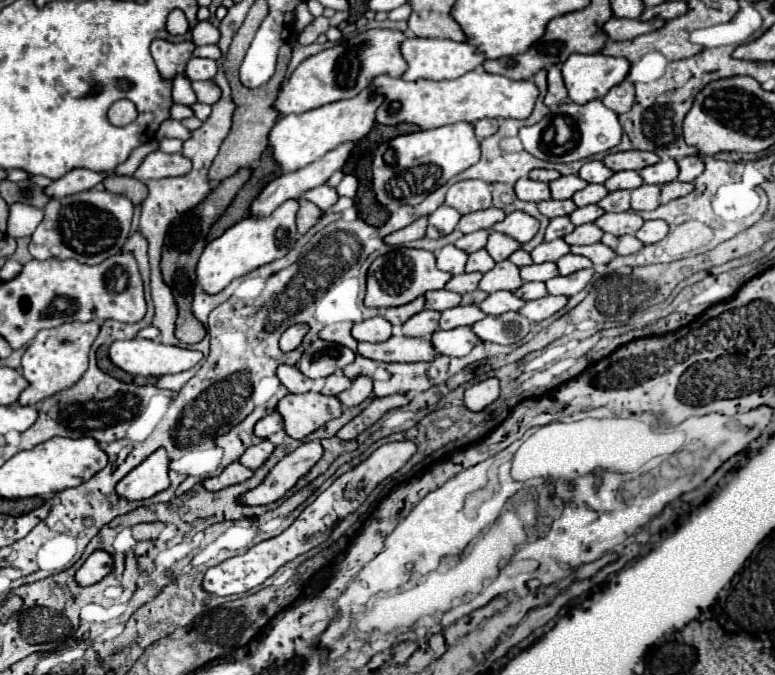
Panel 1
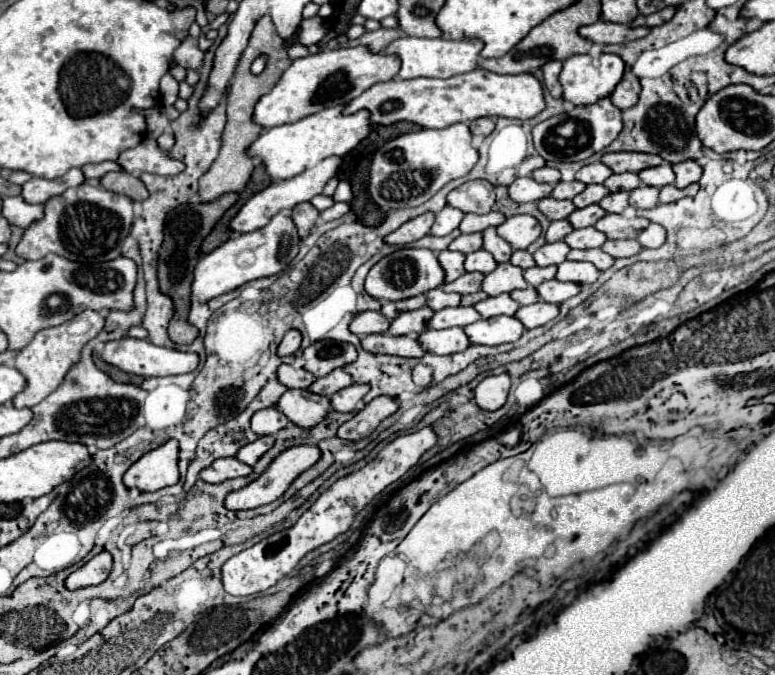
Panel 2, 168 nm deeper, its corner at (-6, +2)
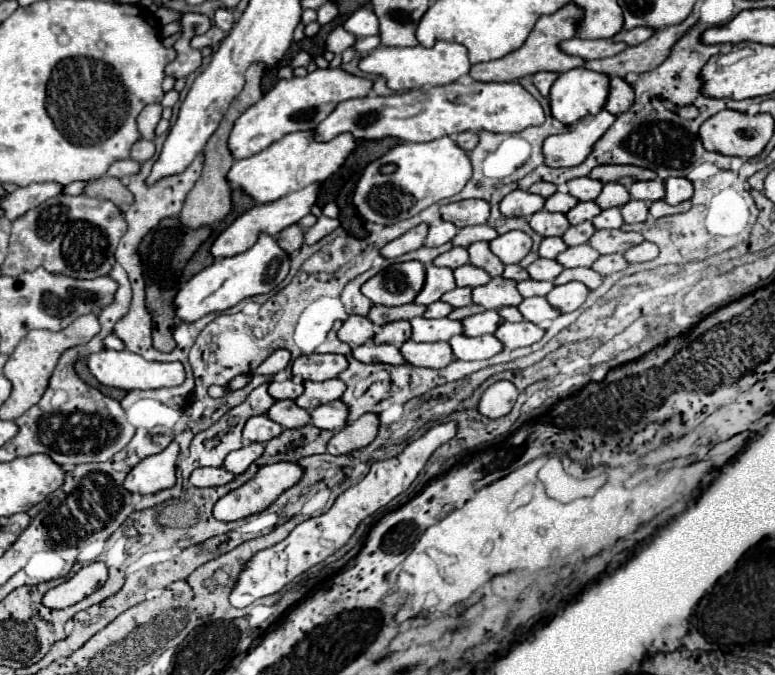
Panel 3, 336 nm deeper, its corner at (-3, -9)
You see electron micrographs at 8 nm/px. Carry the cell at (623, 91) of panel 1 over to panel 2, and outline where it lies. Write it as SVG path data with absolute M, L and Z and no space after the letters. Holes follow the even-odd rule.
M624 71L622 81L616 85L616 89L610 95L610 99L612 99L612 103L618 109L628 109L628 107L632 107L638 101L638 95L640 95L640 81L638 81L638 77L632 71Z

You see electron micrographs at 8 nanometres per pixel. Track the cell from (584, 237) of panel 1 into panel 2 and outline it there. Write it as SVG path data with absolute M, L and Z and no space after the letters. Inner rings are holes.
M584 227L584 229L576 229L570 235L564 237L564 243L572 249L596 249L602 247L602 243L606 241L604 233L600 233L594 227Z

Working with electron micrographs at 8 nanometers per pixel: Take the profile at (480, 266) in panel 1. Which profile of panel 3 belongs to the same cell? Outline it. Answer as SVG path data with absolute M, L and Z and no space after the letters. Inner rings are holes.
M465 264L461 268L455 270L455 282L457 286L483 286L483 284L489 284L491 276L483 270L483 268L477 268L473 264Z

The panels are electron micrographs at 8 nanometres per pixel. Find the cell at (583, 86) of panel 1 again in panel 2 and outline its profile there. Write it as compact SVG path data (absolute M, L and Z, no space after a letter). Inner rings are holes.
M602 53L598 59L590 55L572 55L570 59L564 61L564 69L560 73L560 83L562 83L562 99L570 101L572 105L592 105L598 99L610 97L618 81L622 79L624 73L624 61L618 55L608 55Z

